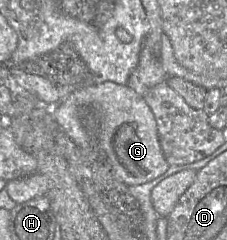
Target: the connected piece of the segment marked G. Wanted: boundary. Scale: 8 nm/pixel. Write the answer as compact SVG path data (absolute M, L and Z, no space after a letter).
M97 82L72 91L51 108L53 118L75 145L97 145L107 155L115 177L128 186L146 183L168 170L170 165L160 145L155 116L144 97L128 85Z

